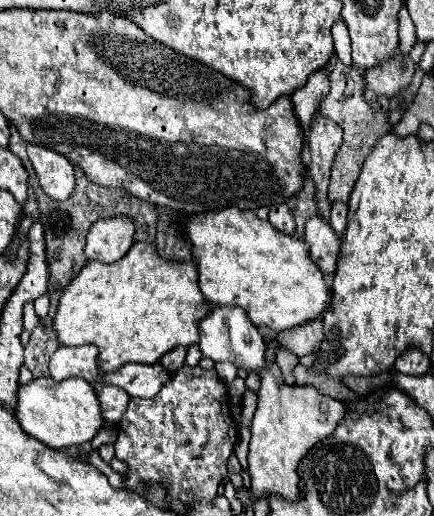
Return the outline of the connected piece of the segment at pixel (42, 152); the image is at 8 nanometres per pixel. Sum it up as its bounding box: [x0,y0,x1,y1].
[28,143,74,201]

